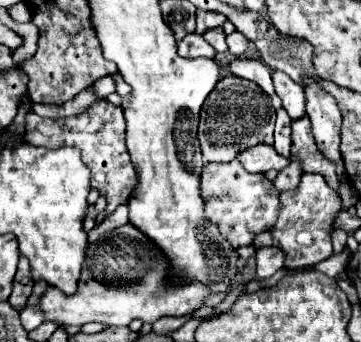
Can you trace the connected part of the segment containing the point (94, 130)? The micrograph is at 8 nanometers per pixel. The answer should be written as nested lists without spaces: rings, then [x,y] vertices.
[[[99,100],[85,116],[73,120],[45,120],[29,112],[25,118],[25,142],[31,146],[57,149],[63,146],[75,147],[81,152],[83,164],[91,170],[91,186],[107,196],[107,212],[113,212],[119,204],[129,200],[129,192],[137,184],[137,174],[131,156],[125,146],[125,118],[123,108],[113,106],[107,100]]]

